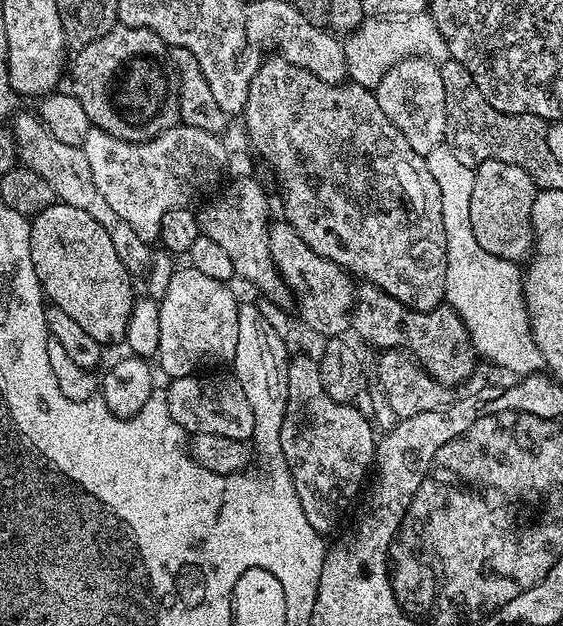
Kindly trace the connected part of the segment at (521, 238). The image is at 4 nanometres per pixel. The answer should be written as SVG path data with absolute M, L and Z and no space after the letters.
M485 161L475 169L475 187L471 189L471 230L475 234L475 242L486 248L488 254L506 259L507 262L520 265L533 255L533 223L531 210L537 197L538 189L526 170L510 163Z

